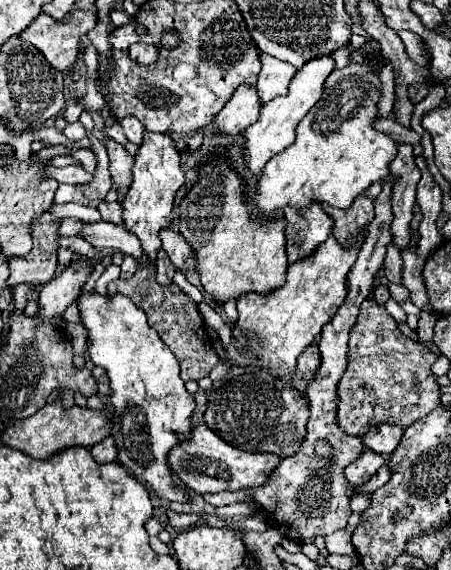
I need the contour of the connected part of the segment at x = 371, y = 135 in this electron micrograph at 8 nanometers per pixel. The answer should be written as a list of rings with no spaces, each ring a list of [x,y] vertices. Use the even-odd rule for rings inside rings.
[[[358,63],[328,75],[322,99],[296,127],[296,141],[266,163],[252,203],[256,217],[272,217],[284,207],[300,211],[310,203],[348,209],[372,183],[388,177],[390,161],[398,151],[388,135],[372,127],[380,101],[378,73],[376,65]]]

